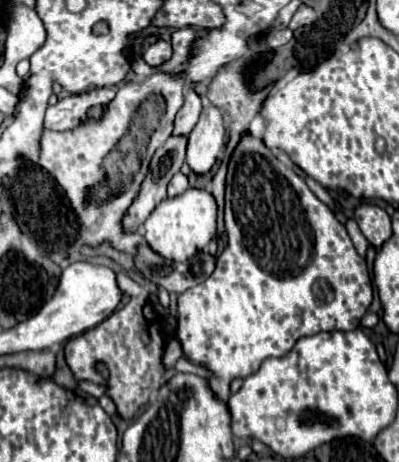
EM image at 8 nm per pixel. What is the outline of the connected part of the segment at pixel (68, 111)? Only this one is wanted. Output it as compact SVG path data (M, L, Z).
M99 87L91 91L83 91L79 95L71 95L61 99L59 103L47 107L45 113L45 127L53 131L67 131L77 127L81 121L87 119L87 109L93 105L107 105L113 101L115 91L111 87Z

